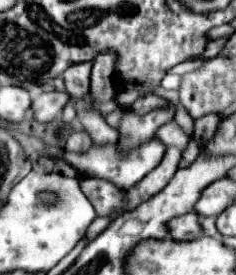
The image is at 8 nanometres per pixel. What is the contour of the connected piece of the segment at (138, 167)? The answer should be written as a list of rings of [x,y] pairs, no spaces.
[[[151,140],[143,146],[139,146],[137,150],[124,151],[121,150],[116,144],[109,146],[91,146],[85,153],[81,154],[65,154],[65,162],[69,162],[71,166],[75,166],[81,174],[89,174],[90,177],[108,179],[115,186],[119,186],[119,190],[129,190],[133,184],[137,184],[139,180],[143,180],[149,172],[153,172],[163,156],[165,156],[167,146],[161,140]]]

